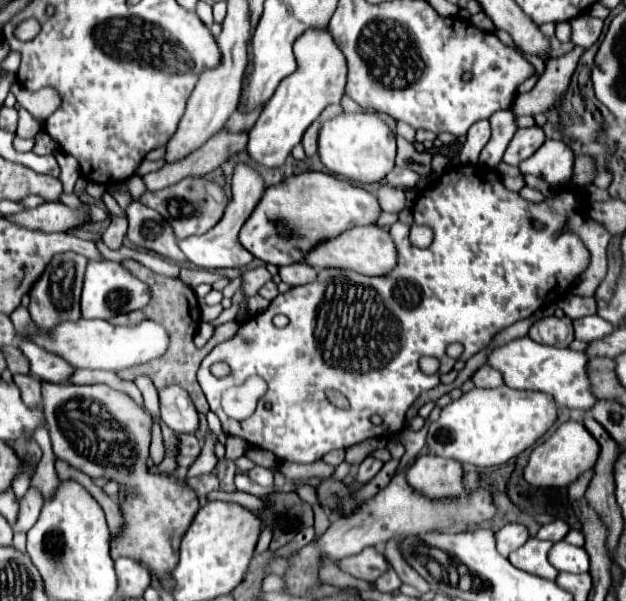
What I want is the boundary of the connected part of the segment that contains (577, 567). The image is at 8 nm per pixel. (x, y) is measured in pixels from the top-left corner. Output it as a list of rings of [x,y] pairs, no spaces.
[[[564,541],[552,545],[548,553],[548,561],[558,571],[566,571],[566,573],[586,573],[588,571],[588,555],[584,553],[584,549],[568,545]]]

